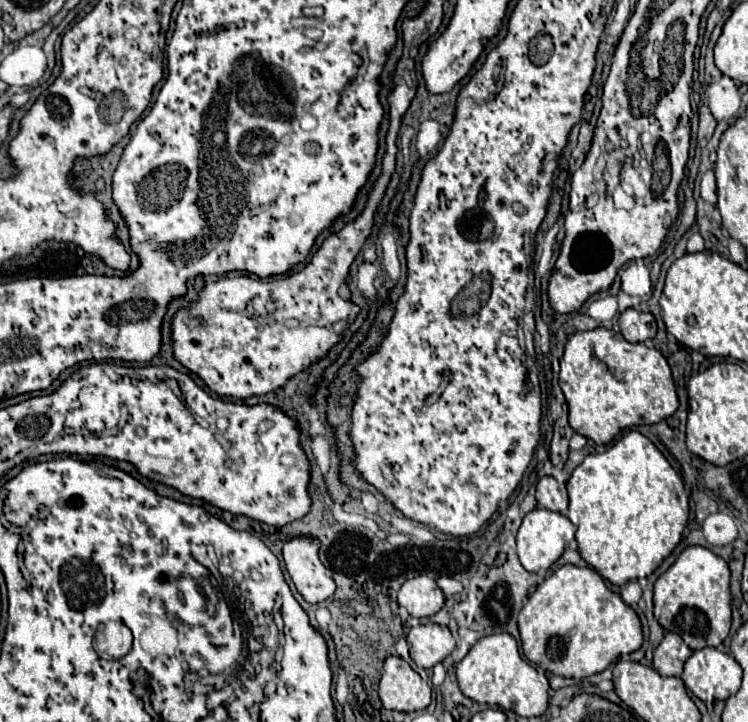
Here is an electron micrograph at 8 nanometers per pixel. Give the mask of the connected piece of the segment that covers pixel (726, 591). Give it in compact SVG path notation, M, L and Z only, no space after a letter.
M688 546L654 584L654 618L664 630L678 634L692 650L724 642L732 624L730 602L730 568L726 560L704 546Z

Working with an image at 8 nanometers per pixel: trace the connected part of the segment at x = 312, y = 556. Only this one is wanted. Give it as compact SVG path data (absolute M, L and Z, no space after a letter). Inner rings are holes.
M294 538L284 544L284 562L286 570L298 590L298 594L308 604L326 602L336 586L334 580L326 574L324 564L318 558L320 542L316 538Z

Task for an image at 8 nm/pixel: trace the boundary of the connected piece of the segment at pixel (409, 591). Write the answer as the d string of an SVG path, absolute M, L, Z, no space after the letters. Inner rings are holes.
M414 576L406 580L398 592L398 604L414 618L428 618L444 606L444 594L428 576Z

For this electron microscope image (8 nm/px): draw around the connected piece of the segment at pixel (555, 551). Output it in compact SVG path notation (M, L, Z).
M534 508L528 512L522 520L522 526L516 534L516 544L518 544L518 558L522 566L528 572L538 572L538 570L548 570L566 550L568 542L575 538L576 526L562 514L546 510L546 508Z

